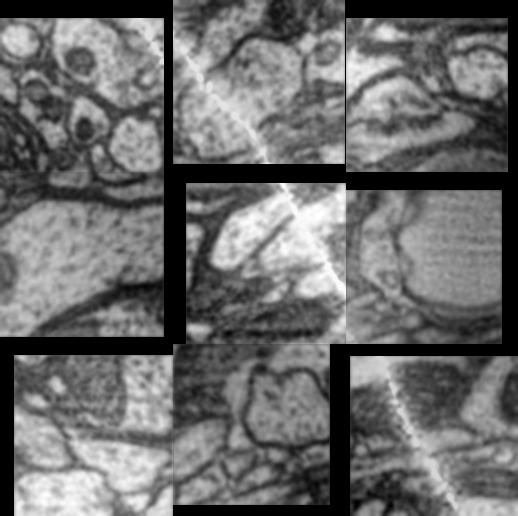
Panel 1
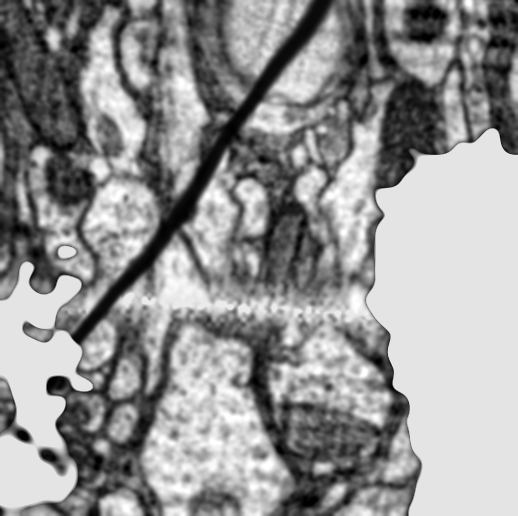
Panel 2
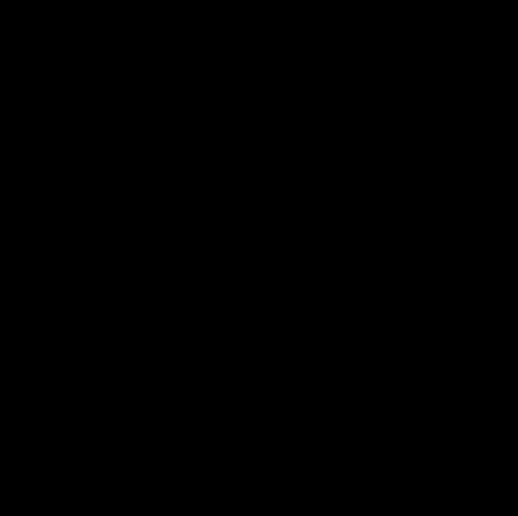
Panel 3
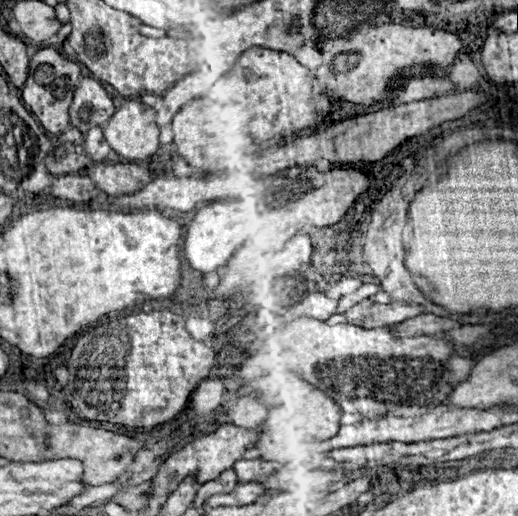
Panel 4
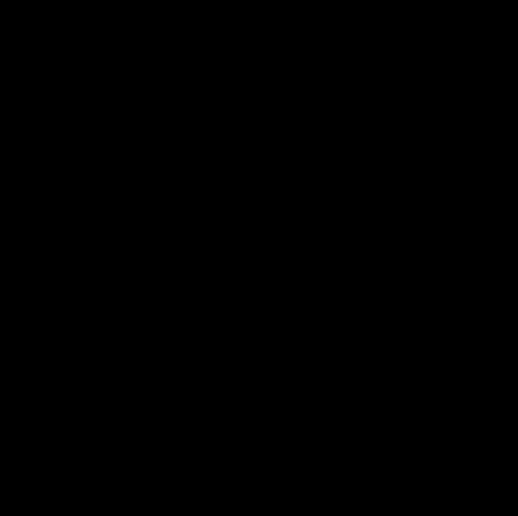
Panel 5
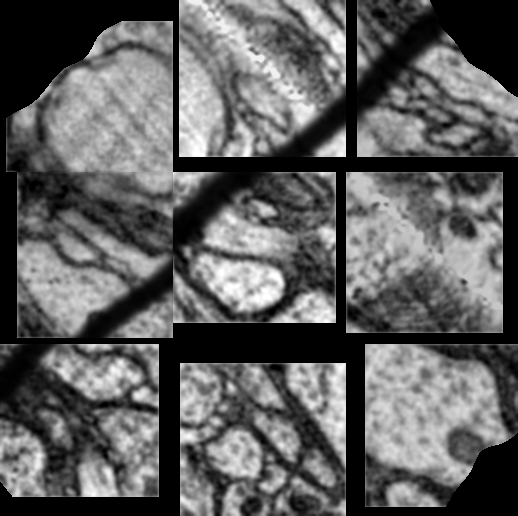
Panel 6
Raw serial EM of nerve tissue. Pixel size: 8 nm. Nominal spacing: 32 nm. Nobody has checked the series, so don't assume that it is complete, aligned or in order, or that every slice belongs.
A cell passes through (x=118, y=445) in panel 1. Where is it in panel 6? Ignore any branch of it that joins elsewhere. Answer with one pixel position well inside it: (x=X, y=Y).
(x=469, y=241)

